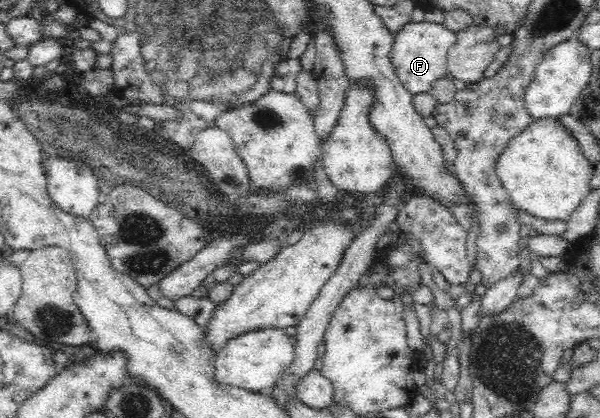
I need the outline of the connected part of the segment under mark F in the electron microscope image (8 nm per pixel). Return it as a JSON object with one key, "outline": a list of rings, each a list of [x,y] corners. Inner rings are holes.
{"outline":[[[408,22],[394,33],[394,43],[390,51],[390,64],[394,67],[397,79],[413,96],[426,93],[437,80],[446,78],[447,52],[456,41],[456,33],[444,24]]]}

